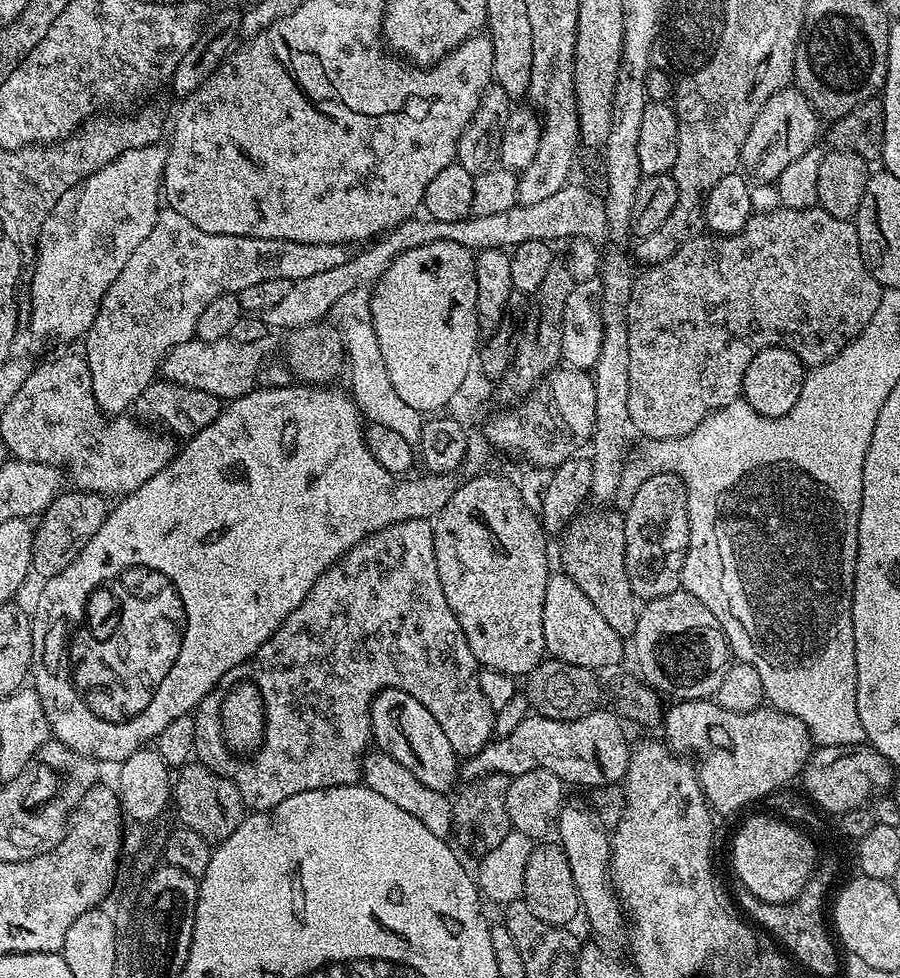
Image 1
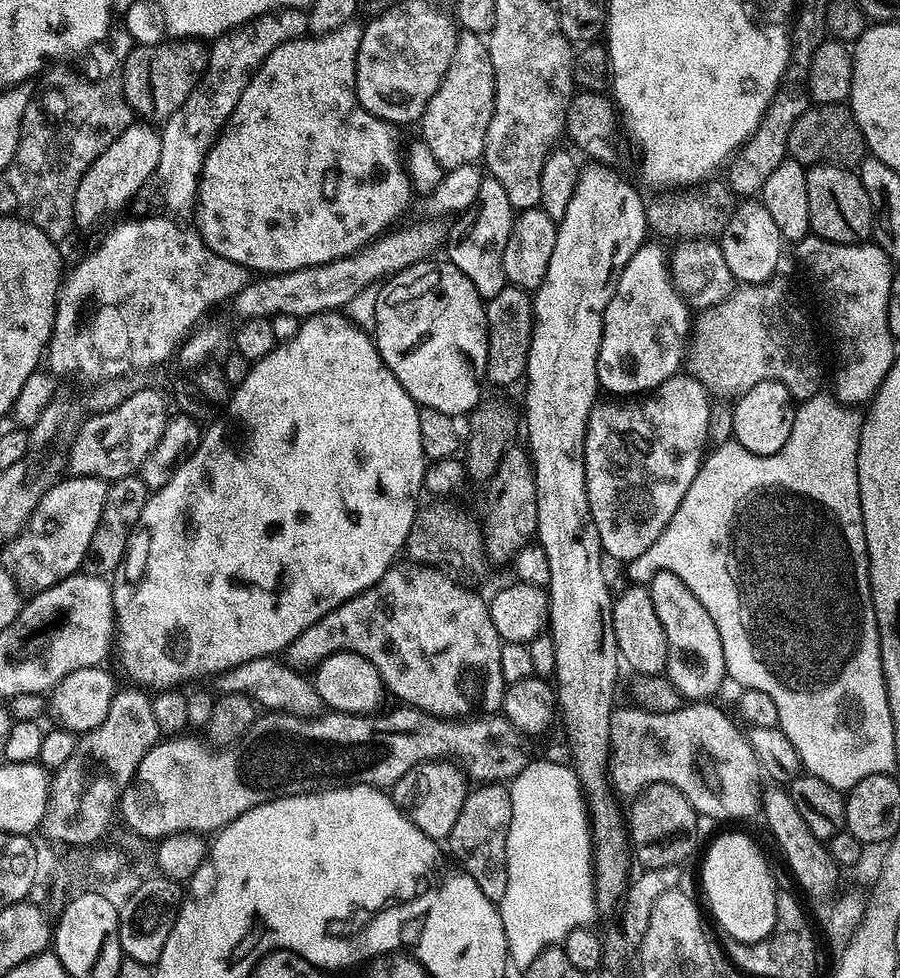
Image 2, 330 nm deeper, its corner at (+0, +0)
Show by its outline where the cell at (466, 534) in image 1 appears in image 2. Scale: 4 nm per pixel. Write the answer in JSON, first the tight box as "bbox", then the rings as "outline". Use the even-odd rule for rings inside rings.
{"bbox":[482,446,536,565],"outline":[[[513,446],[506,450],[486,488],[488,509],[484,512],[484,520],[482,519],[482,531],[484,550],[493,565],[504,564],[507,560],[508,563],[515,561],[516,556],[536,535],[536,475],[532,473],[531,455],[523,447],[520,448]]]}

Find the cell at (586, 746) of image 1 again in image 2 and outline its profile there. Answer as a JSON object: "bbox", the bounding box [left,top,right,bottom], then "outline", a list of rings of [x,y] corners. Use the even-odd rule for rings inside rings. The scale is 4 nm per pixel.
{"bbox":[390,759,469,842],"outline":[[[442,759],[426,760],[402,774],[399,782],[392,785],[390,795],[408,820],[422,830],[422,834],[437,842],[444,842],[458,819],[462,802],[466,802],[469,791],[469,777],[455,763]]]}

